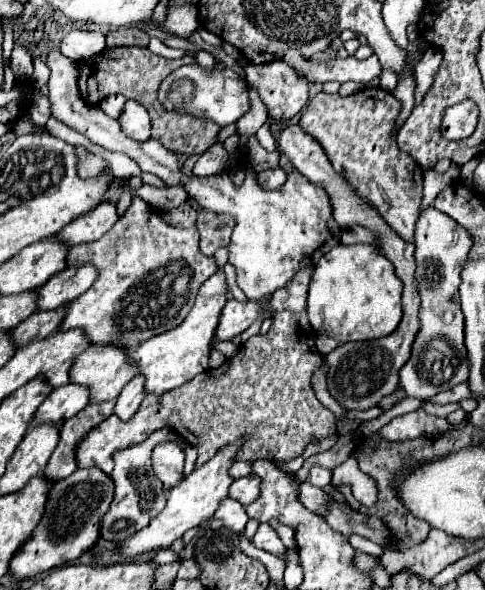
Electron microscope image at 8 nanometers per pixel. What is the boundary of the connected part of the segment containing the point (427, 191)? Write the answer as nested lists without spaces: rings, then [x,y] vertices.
[[[457,165],[449,167],[445,173],[437,173],[437,171],[425,171],[423,175],[423,203],[421,203],[421,209],[425,207],[431,207],[435,197],[447,189],[447,185],[455,183],[459,179],[459,169]]]

